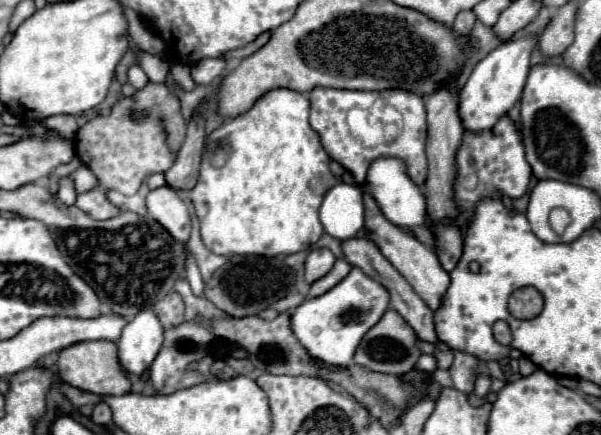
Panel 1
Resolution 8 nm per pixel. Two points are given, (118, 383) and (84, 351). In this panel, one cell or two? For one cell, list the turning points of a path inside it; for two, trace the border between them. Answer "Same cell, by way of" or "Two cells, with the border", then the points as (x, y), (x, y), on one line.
Same cell, by way of (105, 366)

